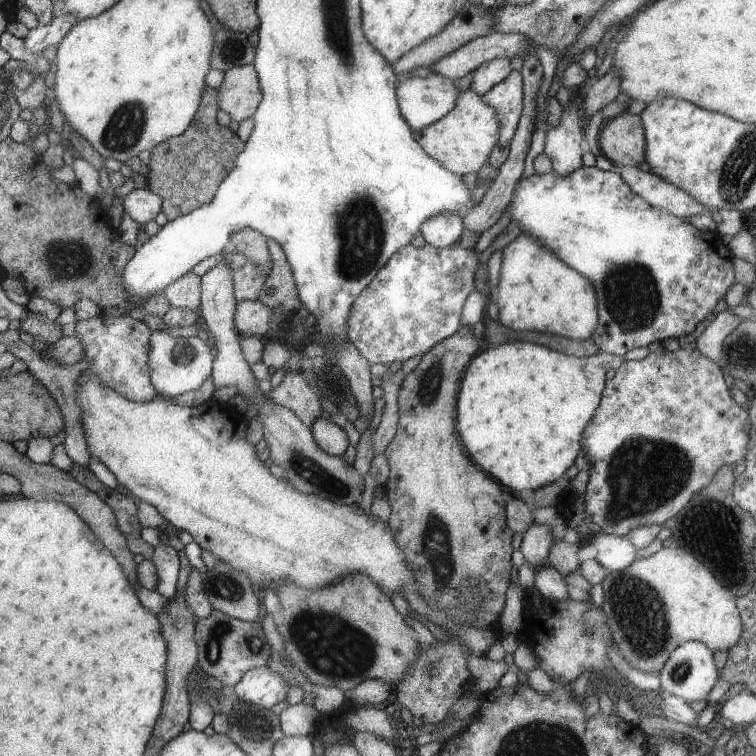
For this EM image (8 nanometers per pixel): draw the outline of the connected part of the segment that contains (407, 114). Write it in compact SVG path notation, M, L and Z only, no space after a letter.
M432 73L398 83L399 107L412 130L426 129L455 108L461 91L454 80Z

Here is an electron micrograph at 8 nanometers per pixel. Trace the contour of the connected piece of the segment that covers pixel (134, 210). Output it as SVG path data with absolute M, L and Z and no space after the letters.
M138 185L123 200L124 209L139 225L150 222L160 212L162 199L150 189Z

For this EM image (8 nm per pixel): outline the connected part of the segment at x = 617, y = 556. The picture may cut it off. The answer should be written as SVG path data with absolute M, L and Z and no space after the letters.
M597 530L591 536L590 543L596 548L595 559L605 566L608 572L622 570L636 559L637 548L626 535L618 536Z

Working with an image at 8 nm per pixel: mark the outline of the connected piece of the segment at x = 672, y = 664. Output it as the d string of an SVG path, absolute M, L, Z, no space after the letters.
M697 640L679 644L663 664L660 673L660 692L665 696L670 694L682 697L688 704L692 700L706 700L708 693L719 680L713 654L714 652L706 643Z

